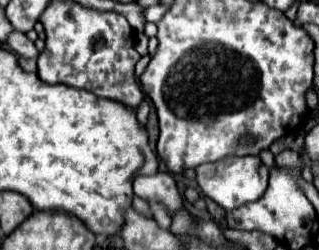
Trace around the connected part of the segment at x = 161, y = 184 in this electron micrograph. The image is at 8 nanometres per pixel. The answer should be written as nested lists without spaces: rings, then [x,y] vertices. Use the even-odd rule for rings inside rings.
[[[169,173],[155,175],[137,175],[133,179],[133,191],[137,197],[145,201],[161,203],[169,215],[173,217],[179,209],[183,209],[183,199],[177,191],[177,185]]]

